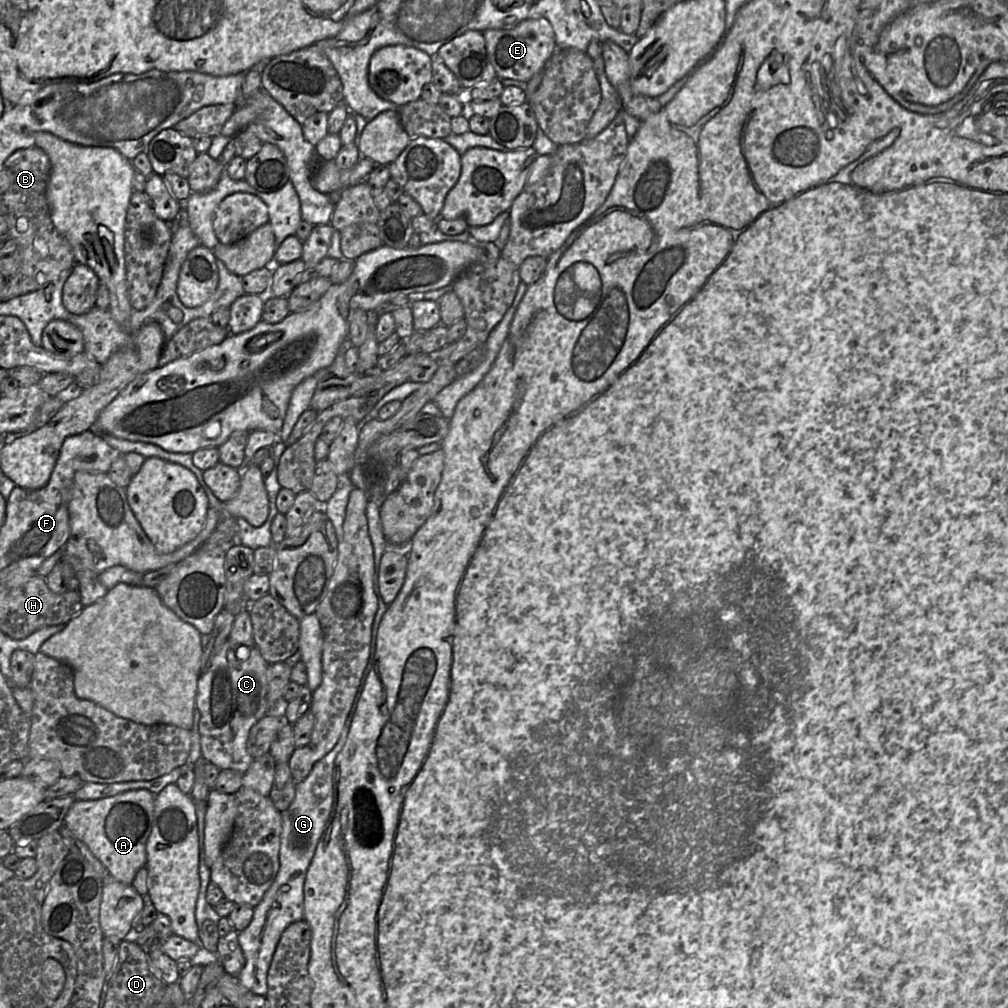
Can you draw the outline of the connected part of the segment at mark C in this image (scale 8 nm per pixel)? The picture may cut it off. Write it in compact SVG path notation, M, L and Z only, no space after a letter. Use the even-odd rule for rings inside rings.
M228 640L219 652L212 658L207 671L198 680L196 708L200 712L199 734L201 756L206 761L216 765L220 770L232 769L246 773L254 758L247 750L247 740L250 729L269 711L267 702L267 669L269 664L261 656L256 646L251 648L234 644Z

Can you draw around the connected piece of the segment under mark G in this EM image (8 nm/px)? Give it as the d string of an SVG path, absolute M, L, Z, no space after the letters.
M355 696L340 737L323 759L318 761L308 777L296 785L296 796L288 810L282 813L282 834L279 853L280 869L261 903L254 908L250 925L239 932L238 940L246 959L246 965L238 979L239 985L255 997L269 1002L269 976L278 951L290 927L305 921L304 884L316 848L323 837L334 804L334 767L342 751L361 697Z

